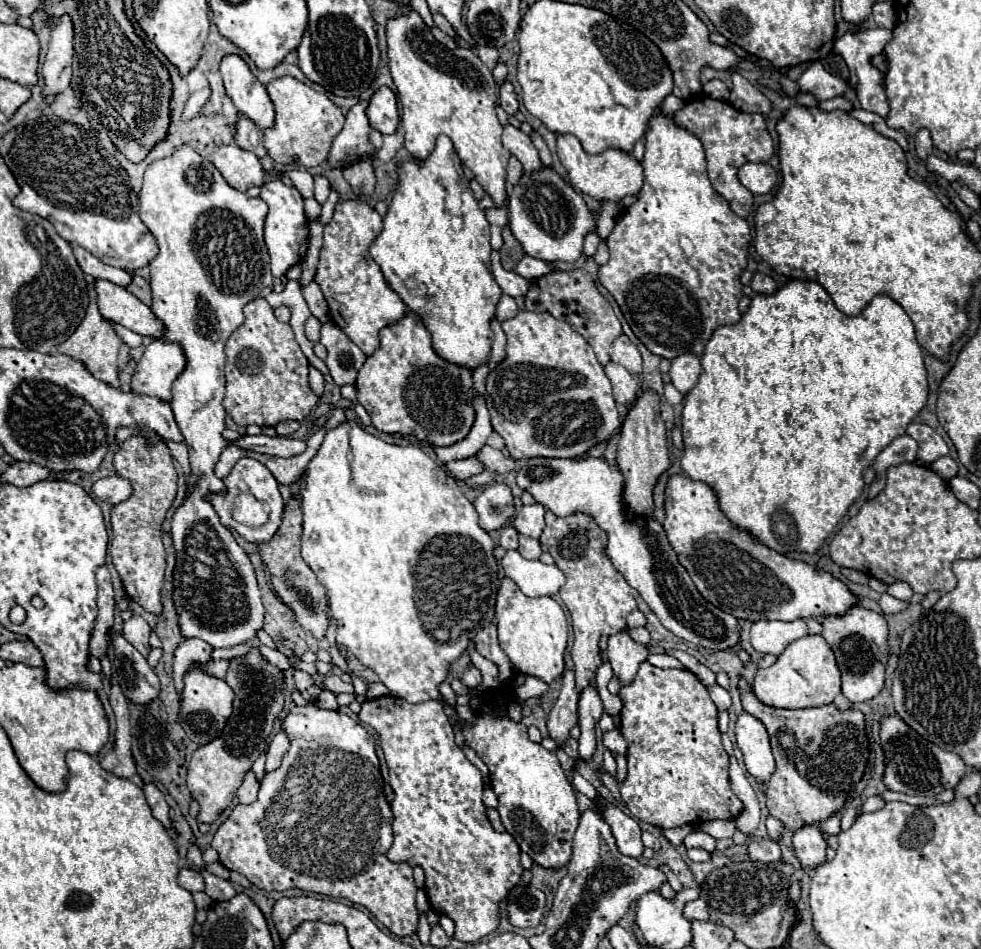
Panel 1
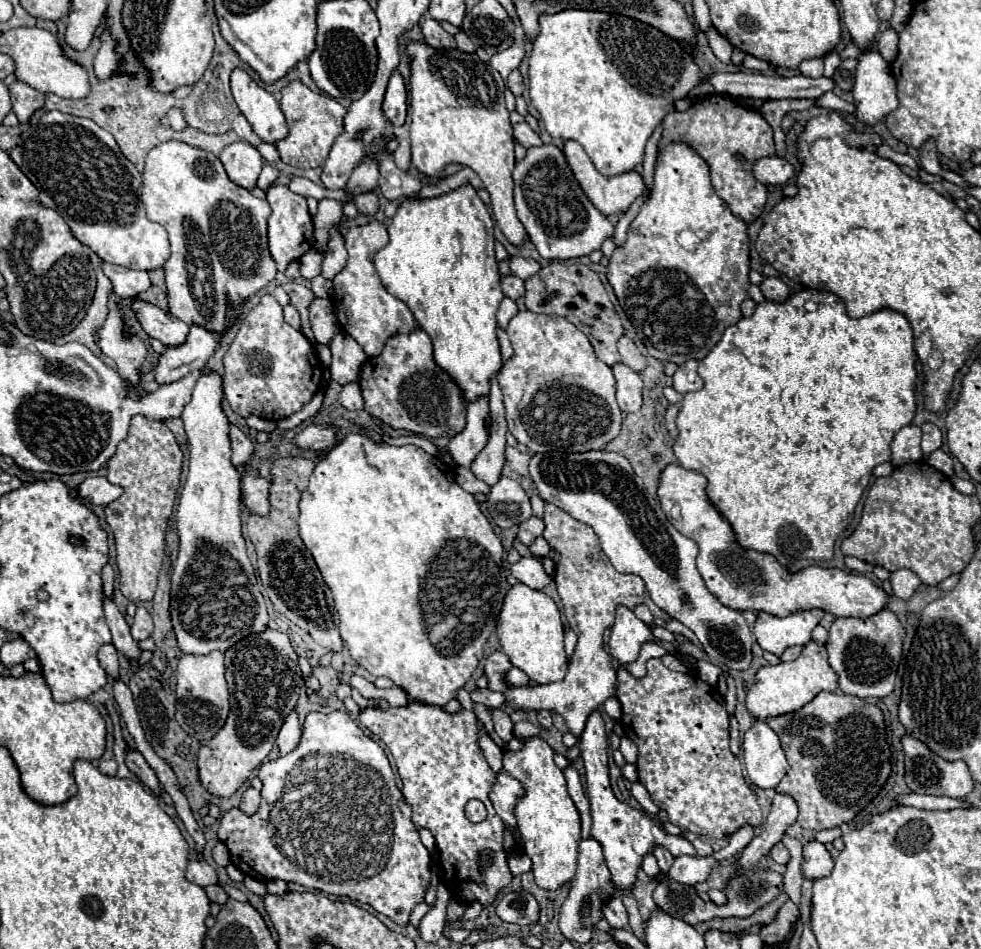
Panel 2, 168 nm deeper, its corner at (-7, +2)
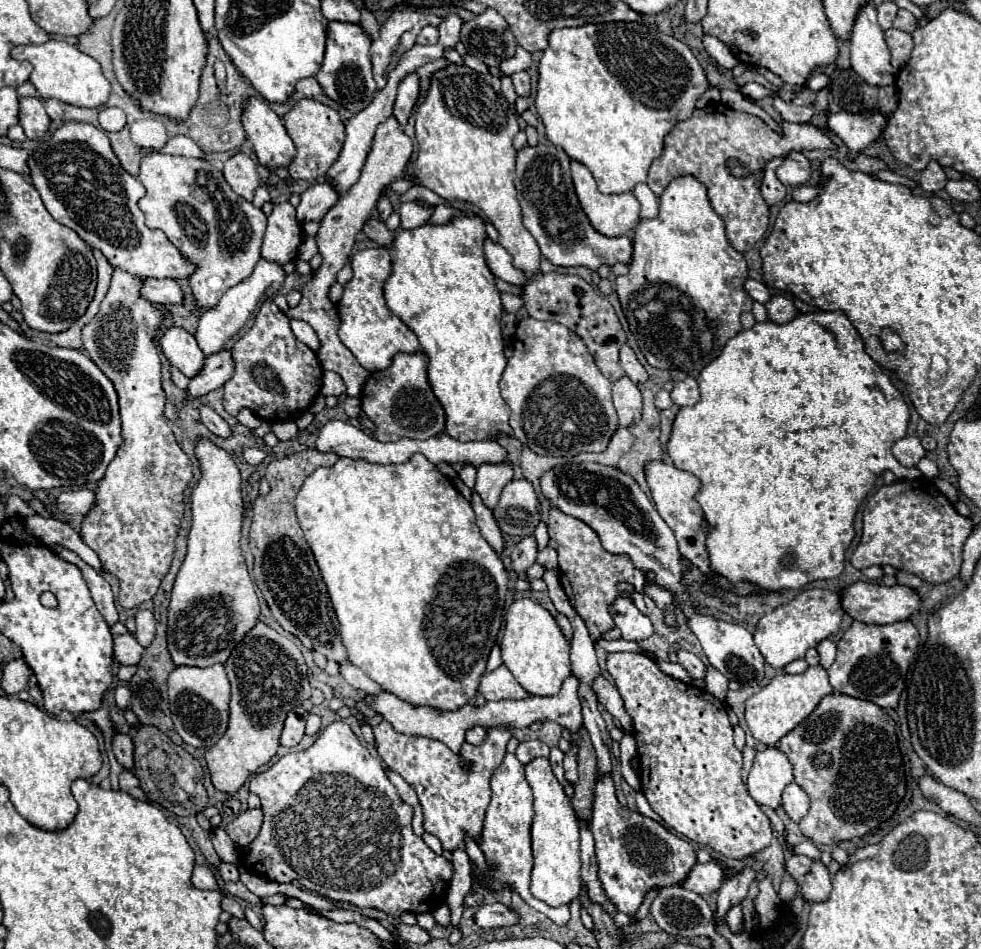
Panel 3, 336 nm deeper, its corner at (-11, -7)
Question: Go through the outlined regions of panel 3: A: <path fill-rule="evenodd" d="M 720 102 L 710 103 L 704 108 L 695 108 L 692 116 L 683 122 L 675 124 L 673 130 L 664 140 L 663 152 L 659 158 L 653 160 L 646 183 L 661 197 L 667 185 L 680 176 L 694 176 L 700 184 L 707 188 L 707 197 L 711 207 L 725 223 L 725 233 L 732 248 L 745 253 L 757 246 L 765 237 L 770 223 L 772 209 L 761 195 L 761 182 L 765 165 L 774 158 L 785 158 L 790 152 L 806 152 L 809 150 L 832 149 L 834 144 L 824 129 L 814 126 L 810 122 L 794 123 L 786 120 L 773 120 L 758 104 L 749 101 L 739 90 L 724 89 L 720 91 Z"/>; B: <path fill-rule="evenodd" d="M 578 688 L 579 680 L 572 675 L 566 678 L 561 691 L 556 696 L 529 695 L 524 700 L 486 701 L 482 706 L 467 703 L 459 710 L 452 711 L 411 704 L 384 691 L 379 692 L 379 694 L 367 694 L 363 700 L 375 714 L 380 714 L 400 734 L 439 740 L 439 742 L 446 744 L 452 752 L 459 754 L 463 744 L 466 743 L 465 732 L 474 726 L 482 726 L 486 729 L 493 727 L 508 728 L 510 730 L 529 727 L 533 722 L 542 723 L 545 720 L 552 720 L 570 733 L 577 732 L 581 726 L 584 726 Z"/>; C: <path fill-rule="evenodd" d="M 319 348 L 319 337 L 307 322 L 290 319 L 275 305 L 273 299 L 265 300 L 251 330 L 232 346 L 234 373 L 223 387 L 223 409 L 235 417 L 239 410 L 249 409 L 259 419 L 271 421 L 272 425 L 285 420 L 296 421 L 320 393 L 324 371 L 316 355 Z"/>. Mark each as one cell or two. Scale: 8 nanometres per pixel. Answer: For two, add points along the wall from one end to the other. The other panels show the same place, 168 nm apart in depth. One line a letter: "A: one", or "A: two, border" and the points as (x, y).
A: two, border (719, 102), (737, 111), (745, 111), (760, 117), (776, 131), (778, 130), (778, 121)
B: one
C: two, border (290, 319), (289, 325), (292, 333), (315, 353)

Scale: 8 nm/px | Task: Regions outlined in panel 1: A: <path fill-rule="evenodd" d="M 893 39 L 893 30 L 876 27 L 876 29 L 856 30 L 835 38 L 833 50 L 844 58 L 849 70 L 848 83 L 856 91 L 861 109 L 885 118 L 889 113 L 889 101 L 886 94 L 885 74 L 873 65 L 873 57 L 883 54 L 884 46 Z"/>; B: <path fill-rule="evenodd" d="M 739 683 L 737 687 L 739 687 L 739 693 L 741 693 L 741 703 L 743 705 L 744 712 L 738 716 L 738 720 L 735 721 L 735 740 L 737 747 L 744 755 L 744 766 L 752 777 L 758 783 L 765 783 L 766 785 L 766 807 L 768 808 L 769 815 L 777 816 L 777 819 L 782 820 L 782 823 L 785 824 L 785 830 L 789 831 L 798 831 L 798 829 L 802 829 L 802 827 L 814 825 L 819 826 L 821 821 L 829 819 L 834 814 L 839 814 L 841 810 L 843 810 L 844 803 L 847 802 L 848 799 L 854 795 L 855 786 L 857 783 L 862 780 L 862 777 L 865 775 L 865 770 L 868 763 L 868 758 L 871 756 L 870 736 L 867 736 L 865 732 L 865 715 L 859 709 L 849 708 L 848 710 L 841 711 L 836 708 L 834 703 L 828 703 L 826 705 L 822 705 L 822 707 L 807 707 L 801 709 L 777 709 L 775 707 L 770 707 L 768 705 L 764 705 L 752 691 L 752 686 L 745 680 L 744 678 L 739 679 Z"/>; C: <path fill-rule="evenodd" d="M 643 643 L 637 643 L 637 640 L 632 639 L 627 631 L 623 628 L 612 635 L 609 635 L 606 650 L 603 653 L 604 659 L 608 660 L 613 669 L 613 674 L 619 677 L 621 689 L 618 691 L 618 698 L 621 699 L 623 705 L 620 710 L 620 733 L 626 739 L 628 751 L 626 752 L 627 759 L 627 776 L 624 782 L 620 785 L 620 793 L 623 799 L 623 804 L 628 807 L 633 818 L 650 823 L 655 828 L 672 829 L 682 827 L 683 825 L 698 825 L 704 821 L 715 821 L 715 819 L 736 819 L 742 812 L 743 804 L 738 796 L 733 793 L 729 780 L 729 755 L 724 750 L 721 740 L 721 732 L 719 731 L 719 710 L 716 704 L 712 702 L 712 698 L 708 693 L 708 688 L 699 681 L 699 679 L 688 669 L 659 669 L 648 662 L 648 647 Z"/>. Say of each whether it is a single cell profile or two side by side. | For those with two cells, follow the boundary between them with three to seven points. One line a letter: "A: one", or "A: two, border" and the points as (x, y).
A: one
B: two, border (744, 712), (751, 714), (765, 728), (768, 736), (775, 768), (765, 783)
C: two, border (647, 660), (638, 667), (633, 679), (621, 686)

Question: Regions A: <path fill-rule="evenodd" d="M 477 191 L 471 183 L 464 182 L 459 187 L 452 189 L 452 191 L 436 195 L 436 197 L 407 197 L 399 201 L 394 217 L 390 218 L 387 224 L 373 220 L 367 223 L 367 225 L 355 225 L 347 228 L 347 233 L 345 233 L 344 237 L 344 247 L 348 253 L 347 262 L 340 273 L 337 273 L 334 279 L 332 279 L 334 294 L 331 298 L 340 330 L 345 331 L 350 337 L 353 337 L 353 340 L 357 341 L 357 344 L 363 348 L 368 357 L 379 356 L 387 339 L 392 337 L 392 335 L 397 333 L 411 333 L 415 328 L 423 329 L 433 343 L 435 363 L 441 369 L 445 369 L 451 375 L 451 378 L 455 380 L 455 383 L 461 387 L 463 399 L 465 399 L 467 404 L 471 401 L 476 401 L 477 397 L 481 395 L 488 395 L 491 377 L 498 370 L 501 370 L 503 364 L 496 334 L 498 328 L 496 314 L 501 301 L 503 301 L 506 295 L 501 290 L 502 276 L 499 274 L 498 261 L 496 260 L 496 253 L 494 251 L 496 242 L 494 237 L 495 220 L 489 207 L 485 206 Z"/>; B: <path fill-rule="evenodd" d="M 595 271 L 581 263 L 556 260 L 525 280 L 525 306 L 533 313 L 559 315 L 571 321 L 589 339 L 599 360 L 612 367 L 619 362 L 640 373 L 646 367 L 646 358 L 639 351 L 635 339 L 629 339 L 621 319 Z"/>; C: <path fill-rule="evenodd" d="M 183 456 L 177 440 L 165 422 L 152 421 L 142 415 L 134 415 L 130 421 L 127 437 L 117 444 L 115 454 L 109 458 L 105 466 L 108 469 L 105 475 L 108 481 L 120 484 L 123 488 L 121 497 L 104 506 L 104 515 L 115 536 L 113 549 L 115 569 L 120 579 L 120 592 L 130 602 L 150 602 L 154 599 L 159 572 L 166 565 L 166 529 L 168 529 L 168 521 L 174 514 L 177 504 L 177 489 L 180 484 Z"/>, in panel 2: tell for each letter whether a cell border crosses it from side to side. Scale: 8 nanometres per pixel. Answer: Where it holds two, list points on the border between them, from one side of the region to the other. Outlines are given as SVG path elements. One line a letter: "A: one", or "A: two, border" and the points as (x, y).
A: two, border (387, 224), (388, 241), (374, 255), (374, 268), (382, 284), (412, 312), (418, 327)
B: two, border (625, 332), (617, 342), (621, 361)
C: one

